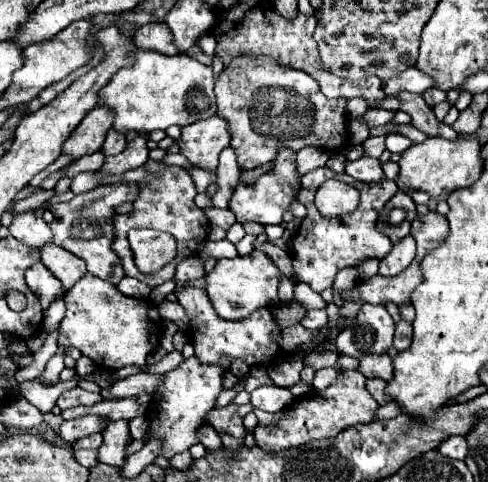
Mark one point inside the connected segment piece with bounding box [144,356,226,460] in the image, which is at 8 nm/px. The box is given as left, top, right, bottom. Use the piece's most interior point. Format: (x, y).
(179, 407)

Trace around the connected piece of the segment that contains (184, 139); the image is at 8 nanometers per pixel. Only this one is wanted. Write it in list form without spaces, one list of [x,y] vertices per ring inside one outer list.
[[[220,116],[198,120],[182,128],[178,138],[180,154],[194,166],[214,172],[218,168],[218,154],[230,144],[228,126]]]

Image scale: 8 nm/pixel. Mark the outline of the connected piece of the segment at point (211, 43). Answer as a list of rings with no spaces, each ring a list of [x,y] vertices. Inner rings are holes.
[[[211,34],[202,35],[198,40],[198,44],[206,55],[209,55],[209,56],[215,55],[217,42],[213,35]]]

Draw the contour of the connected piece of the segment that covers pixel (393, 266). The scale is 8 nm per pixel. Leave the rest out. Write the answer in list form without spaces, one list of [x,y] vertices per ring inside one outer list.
[[[406,236],[404,240],[400,240],[400,244],[394,244],[392,252],[380,260],[380,276],[396,276],[402,270],[406,270],[410,266],[410,262],[416,256],[416,242],[412,236]]]

